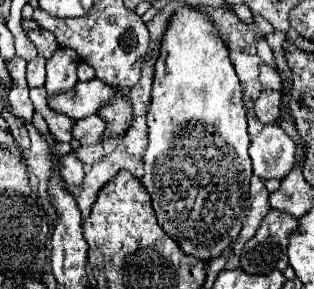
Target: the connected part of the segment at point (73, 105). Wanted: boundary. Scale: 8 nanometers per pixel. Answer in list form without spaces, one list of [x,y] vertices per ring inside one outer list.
[[[91,79],[85,83],[79,81],[71,91],[49,95],[47,103],[55,113],[63,113],[71,119],[83,119],[87,115],[95,115],[107,101],[111,101],[113,95],[115,87],[105,85],[99,79]]]

